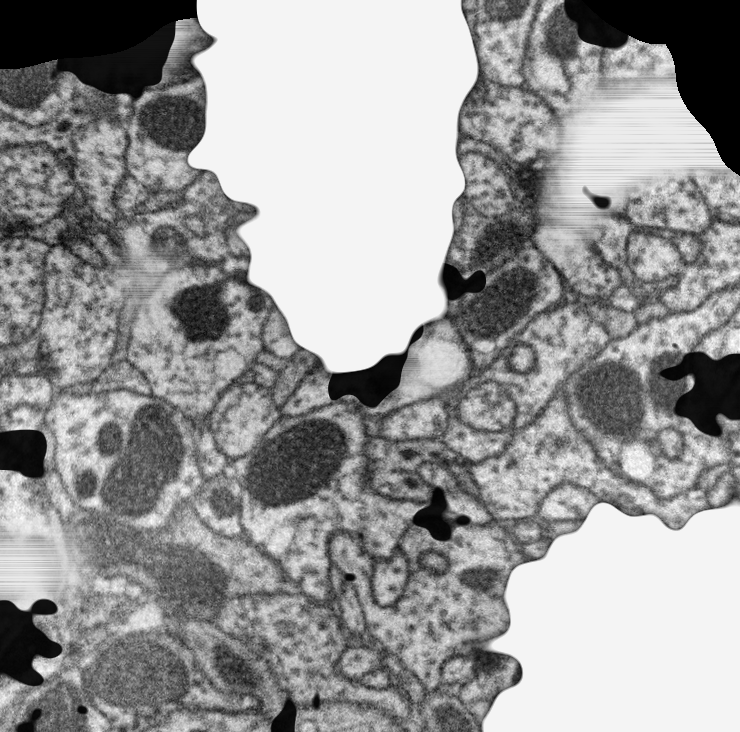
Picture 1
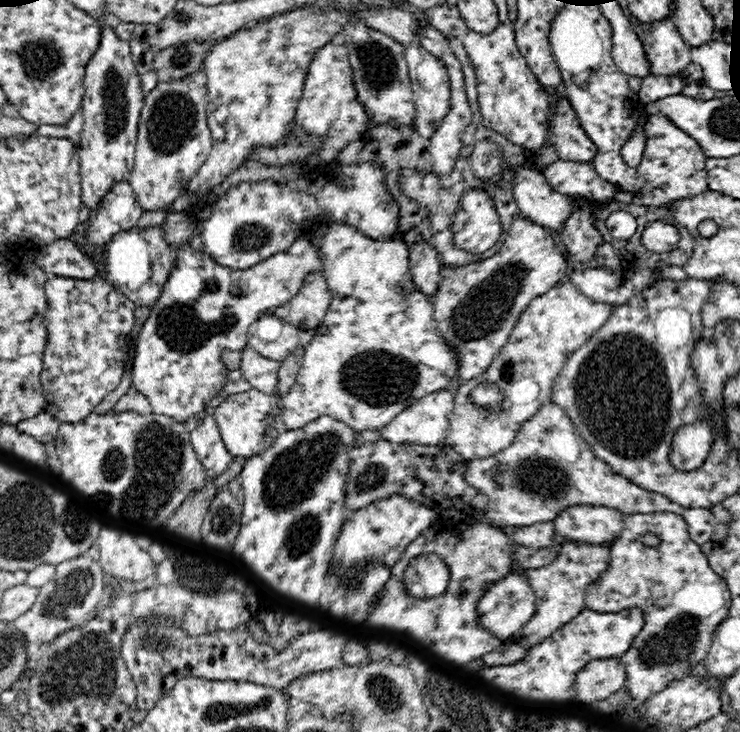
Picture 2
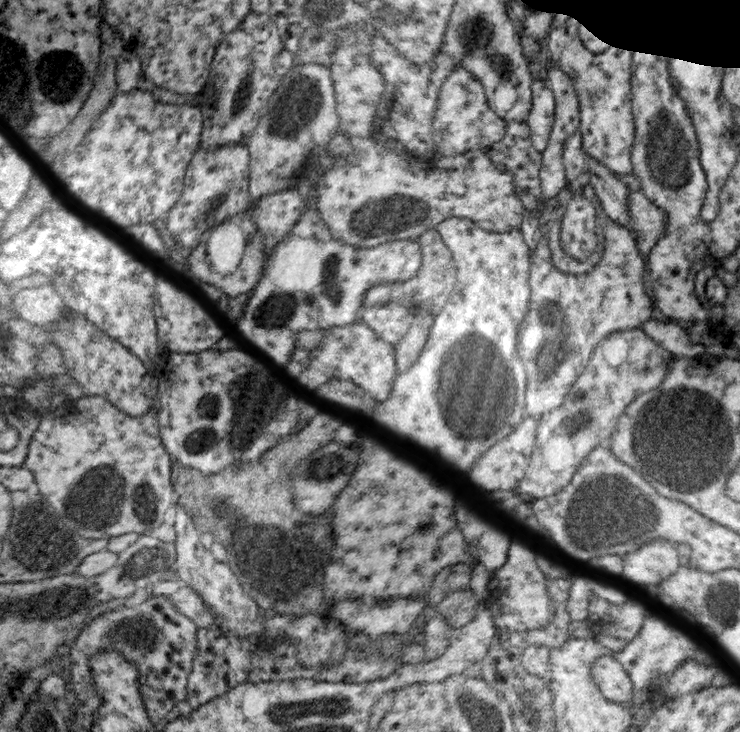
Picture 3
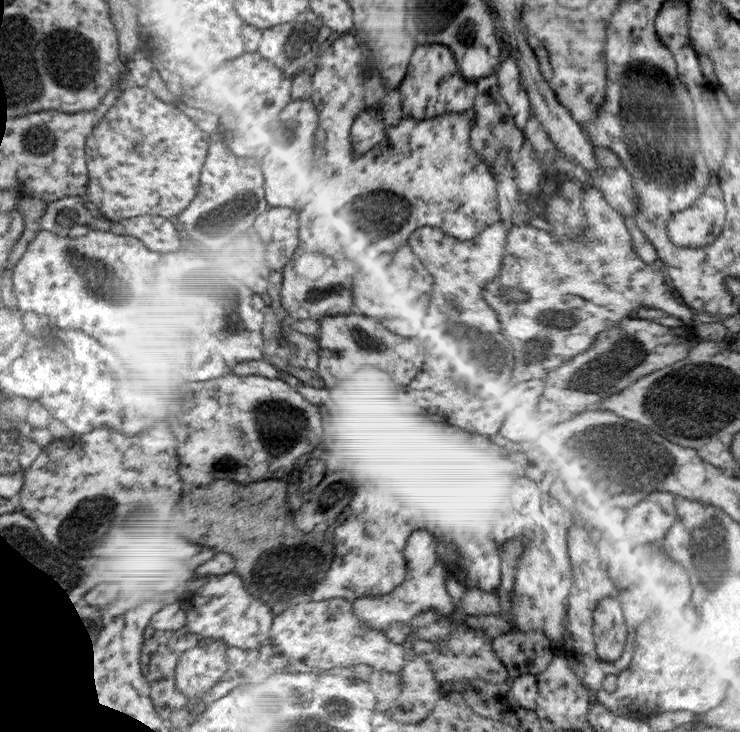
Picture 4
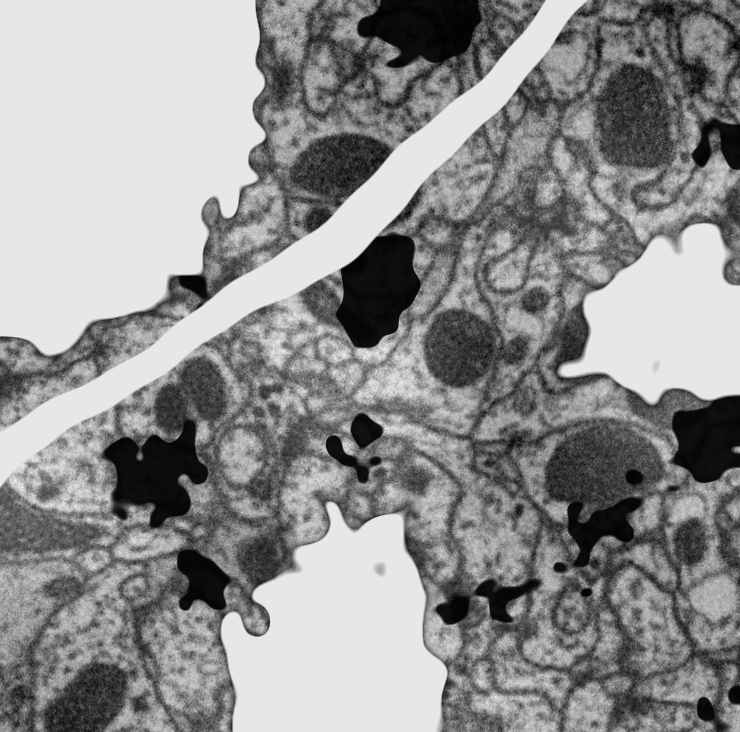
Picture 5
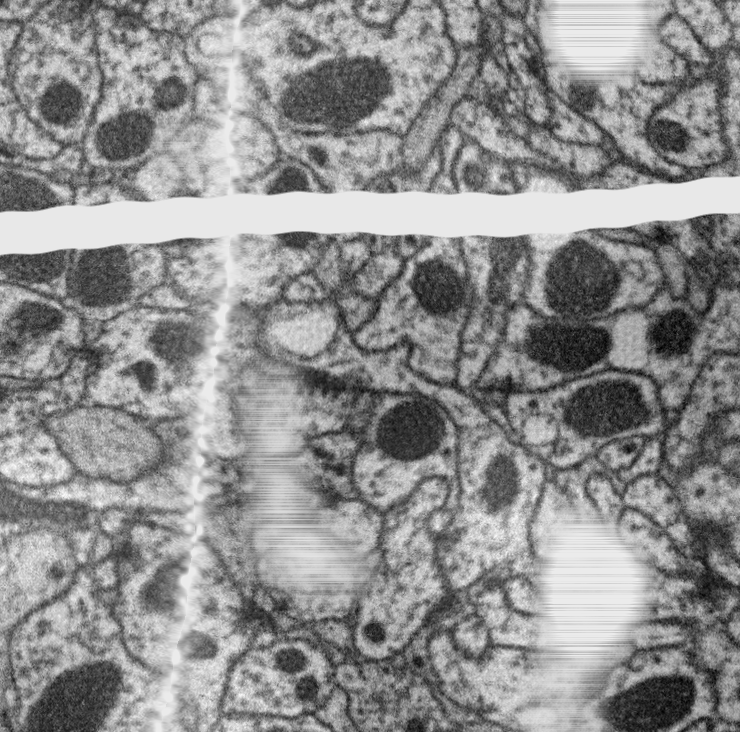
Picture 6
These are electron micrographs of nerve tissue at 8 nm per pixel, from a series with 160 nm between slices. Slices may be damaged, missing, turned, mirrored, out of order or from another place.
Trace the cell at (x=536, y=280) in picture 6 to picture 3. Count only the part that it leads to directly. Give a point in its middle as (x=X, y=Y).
(x=621, y=369)

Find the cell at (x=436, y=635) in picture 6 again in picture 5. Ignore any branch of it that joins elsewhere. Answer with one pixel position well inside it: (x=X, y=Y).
(x=531, y=729)

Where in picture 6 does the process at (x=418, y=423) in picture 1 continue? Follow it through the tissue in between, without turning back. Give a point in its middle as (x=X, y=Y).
(x=665, y=339)

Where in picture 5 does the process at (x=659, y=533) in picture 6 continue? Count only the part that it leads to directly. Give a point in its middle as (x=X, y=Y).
(x=657, y=642)

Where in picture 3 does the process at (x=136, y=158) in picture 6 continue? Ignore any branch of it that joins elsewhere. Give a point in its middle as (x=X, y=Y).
(x=215, y=185)

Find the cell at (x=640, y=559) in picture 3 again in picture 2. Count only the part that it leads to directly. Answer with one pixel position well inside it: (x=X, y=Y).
(x=596, y=525)

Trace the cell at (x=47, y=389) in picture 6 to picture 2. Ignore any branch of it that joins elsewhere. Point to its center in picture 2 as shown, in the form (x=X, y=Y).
(x=28, y=498)

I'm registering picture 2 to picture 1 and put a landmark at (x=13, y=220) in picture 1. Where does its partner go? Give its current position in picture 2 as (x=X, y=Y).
(x=11, y=240)

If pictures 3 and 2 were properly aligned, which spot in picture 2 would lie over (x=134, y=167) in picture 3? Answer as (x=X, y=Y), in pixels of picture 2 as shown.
(x=27, y=186)

